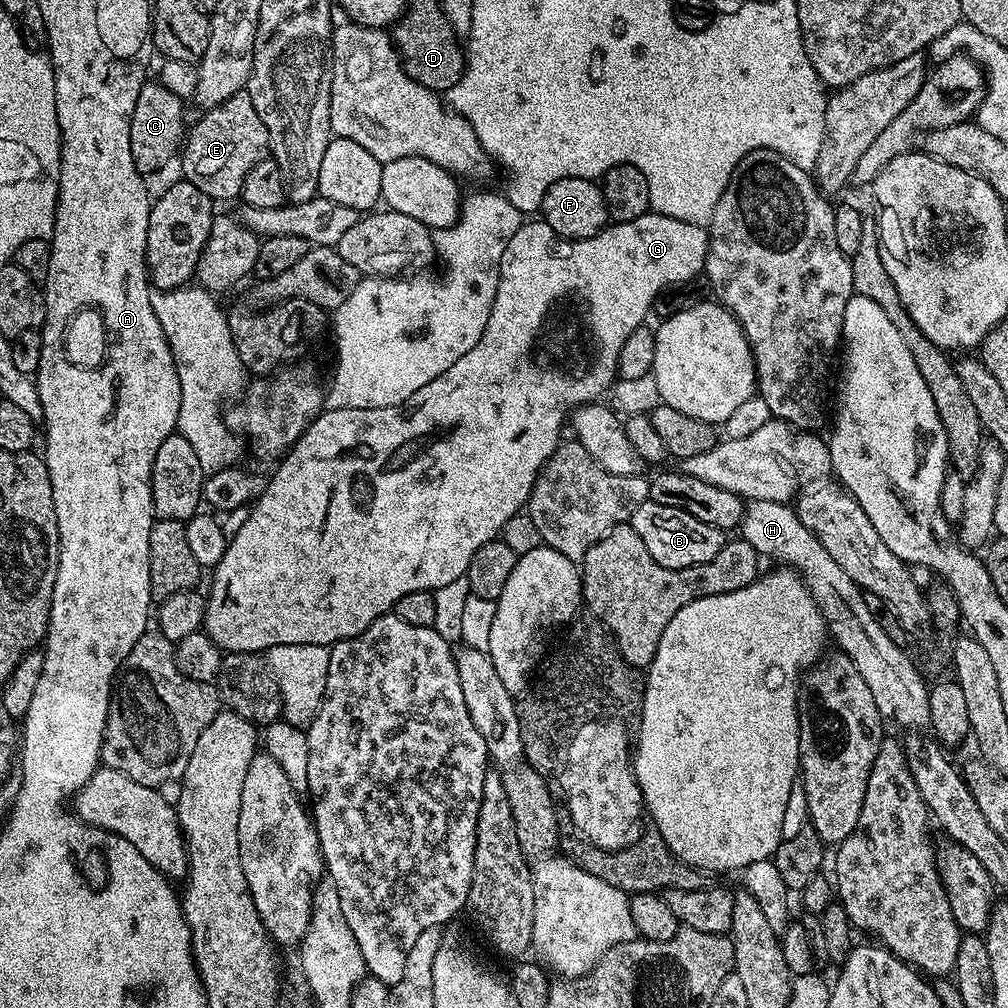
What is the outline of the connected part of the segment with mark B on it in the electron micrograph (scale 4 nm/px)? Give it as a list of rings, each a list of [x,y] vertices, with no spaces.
[[[647,500],[634,510],[631,518],[632,529],[642,538],[646,550],[658,562],[667,568],[685,568],[686,566],[698,566],[702,562],[710,562],[718,550],[726,542],[723,531],[706,522],[698,522],[694,514],[686,514],[686,510],[673,510],[671,506],[658,506],[658,502]]]

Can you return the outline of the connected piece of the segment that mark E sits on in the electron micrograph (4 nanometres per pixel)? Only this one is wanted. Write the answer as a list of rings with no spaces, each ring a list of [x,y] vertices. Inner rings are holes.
[[[247,91],[226,98],[226,102],[207,109],[203,115],[204,117],[193,128],[191,125],[182,144],[182,155],[179,160],[181,159],[180,168],[184,171],[181,172],[183,179],[198,186],[198,190],[202,190],[210,197],[215,197],[219,188],[232,196],[239,197],[244,187],[246,174],[250,174],[250,170],[254,170],[254,166],[258,166],[258,162],[262,162],[269,155],[270,143],[266,126],[262,118],[258,118],[258,110],[254,110],[254,102],[250,102]]]

